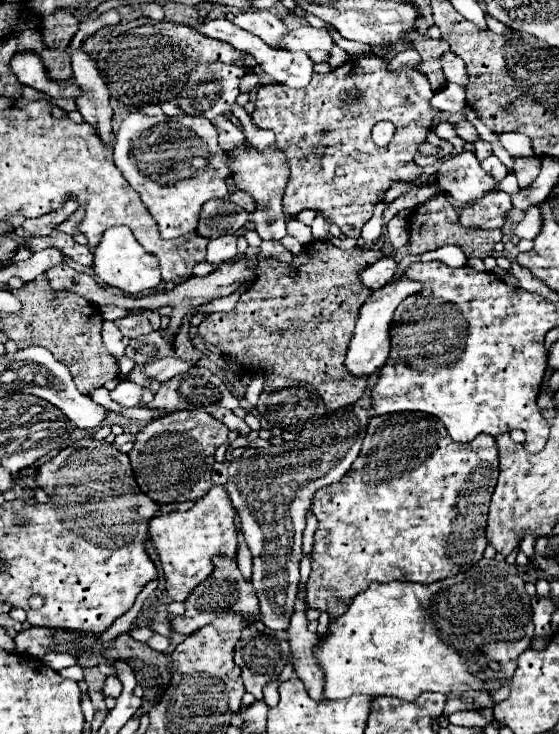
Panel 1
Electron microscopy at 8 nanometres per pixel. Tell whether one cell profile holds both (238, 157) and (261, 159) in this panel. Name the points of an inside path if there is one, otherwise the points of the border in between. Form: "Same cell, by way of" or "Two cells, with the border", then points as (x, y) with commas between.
Same cell, by way of (250, 161)

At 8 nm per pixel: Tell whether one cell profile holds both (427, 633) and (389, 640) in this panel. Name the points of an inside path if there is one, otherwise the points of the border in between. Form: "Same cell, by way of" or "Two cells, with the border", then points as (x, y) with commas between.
Same cell, by way of (424, 623)

